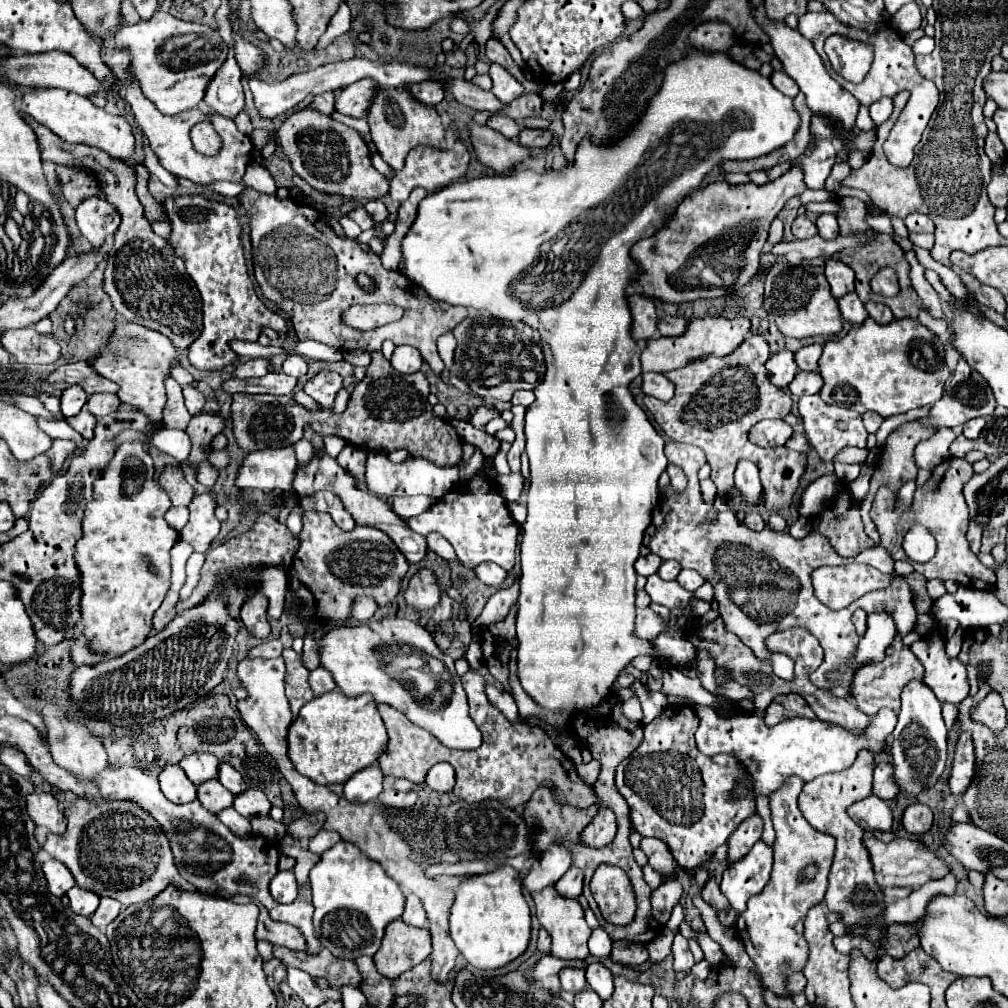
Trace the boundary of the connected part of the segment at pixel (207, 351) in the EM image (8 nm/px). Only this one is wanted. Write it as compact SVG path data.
M185 194L185 204L177 198L167 198L165 212L169 214L171 222L171 236L169 242L175 250L175 254L185 262L187 274L193 278L193 282L199 288L199 294L203 298L203 330L201 336L189 346L189 362L197 370L223 370L225 366L231 366L239 360L239 356L231 350L231 340L257 340L263 328L271 328L277 332L287 334L289 326L287 320L281 314L275 314L255 292L255 286L249 278L249 270L243 256L243 244L241 244L241 224L237 222L237 210L225 202L215 202L205 198L203 194Z

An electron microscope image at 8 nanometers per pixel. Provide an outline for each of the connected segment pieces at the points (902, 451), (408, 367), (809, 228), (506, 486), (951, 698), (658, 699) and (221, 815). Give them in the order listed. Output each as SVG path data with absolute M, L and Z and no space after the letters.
M905 422L905 424L901 424L897 430L893 430L893 432L889 434L889 438L887 438L887 442L885 442L885 446L883 446L883 456L881 456L881 460L875 464L875 474L873 474L873 478L871 478L871 488L869 488L869 492L867 492L867 496L865 496L863 504L861 504L861 516L863 516L863 522L867 522L867 526L869 526L869 536L871 536L871 538L879 538L879 532L877 532L877 528L875 528L871 516L869 516L871 502L873 502L873 498L875 498L877 488L879 488L879 486L893 486L893 490L899 490L907 480L917 478L917 466L915 466L915 460L913 460L913 450L915 450L915 446L917 446L921 440L929 438L933 432L935 432L935 430L921 430L921 426L913 426L913 422Z
M397 346L393 352L393 358L391 358L391 364L401 374L413 374L413 372L419 372L423 358L421 358L419 350L413 346Z
M801 206L799 210L797 210L797 218L795 218L795 222L793 222L793 234L795 234L795 238L799 238L799 240L805 240L805 238L811 238L811 236L815 236L819 230L817 230L817 226L815 226L815 222L811 222L809 218L807 218L807 214L805 214L805 208Z
M521 472L517 474L505 474L505 476L497 476L495 478L499 490L501 490L501 496L507 500L507 502L515 502L521 492L523 492L523 484L525 484L525 478Z
M933 632L931 638L911 644L911 652L919 658L925 668L923 682L935 690L935 696L941 702L959 704L969 694L969 680L965 666L945 654L945 642L939 632Z
M635 680L629 688L621 688L619 690L619 698L621 700L629 700L633 694L637 694L637 698L641 700L641 706L643 706L643 720L641 722L643 724L649 724L667 706L667 696L663 692L651 692L639 680Z
M227 808L227 810L217 812L217 818L219 818L219 822L223 822L233 834L237 834L237 836L241 836L241 838L245 838L245 836L251 834L251 824L249 824L249 820L243 818L241 814L237 814L237 810L233 810L233 808Z

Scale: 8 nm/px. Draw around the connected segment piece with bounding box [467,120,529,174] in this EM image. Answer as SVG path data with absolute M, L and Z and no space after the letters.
M471 120L467 128L477 160L499 174L509 172L513 164L529 156L529 150L521 146L517 140L507 140L505 136L497 134L495 130L489 130L483 124L477 124L475 120Z

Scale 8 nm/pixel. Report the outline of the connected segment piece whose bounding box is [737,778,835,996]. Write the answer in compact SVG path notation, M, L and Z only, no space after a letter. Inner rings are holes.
M789 778L777 794L769 798L771 802L771 820L773 828L777 832L775 840L775 862L773 862L773 872L771 880L767 882L765 890L749 900L749 906L745 914L739 914L737 920L737 936L745 944L745 950L753 964L757 966L757 972L763 980L763 986L771 990L775 996L787 996L787 974L785 968L791 968L793 972L801 972L809 960L809 944L803 934L795 932L795 924L803 920L809 912L809 908L823 900L823 894L827 890L827 876L829 868L833 862L833 852L835 852L835 842L833 836L821 834L813 830L807 820L801 816L799 806L797 806L797 796L803 788L801 778ZM815 862L817 874L813 880L807 880L801 884L799 876L801 872Z

